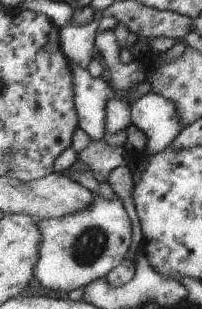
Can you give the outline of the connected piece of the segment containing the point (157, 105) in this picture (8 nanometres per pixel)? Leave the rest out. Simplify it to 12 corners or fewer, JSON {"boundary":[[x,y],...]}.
{"boundary":[[146,91],[129,125],[147,135],[142,155],[166,149],[186,125],[172,99]]}

